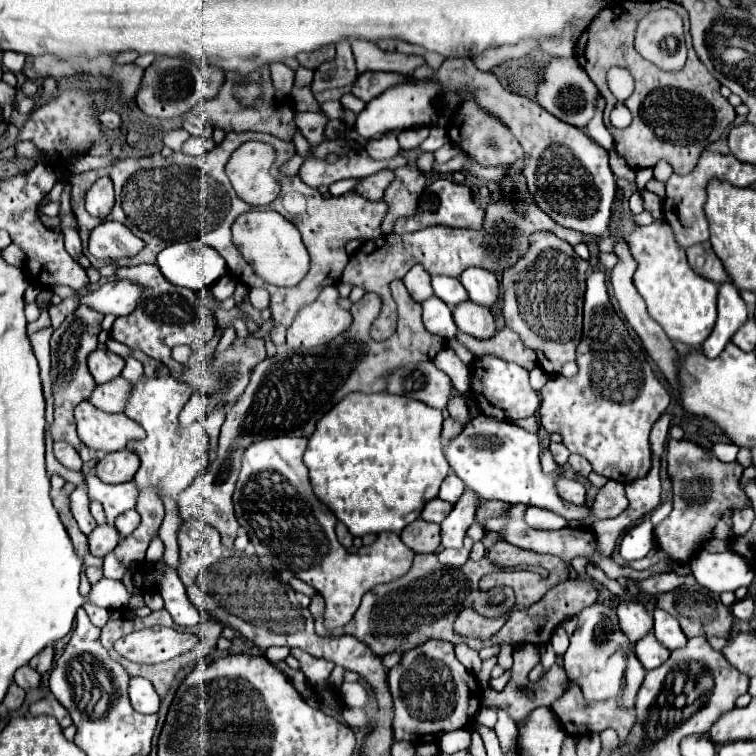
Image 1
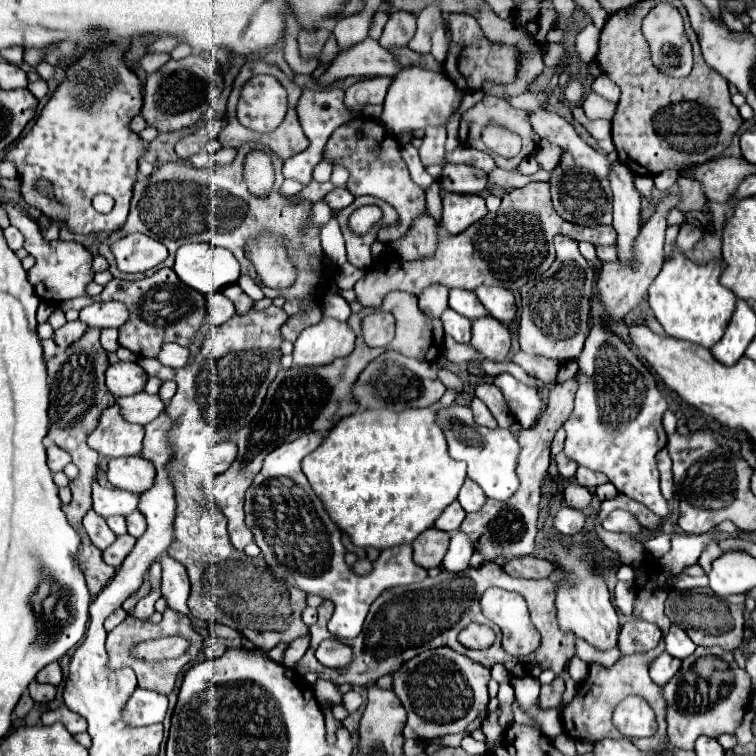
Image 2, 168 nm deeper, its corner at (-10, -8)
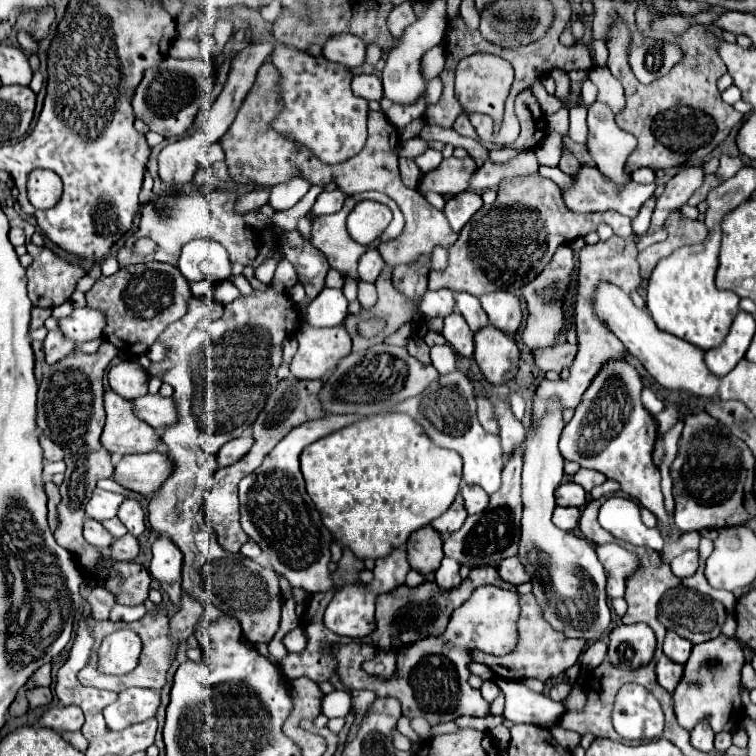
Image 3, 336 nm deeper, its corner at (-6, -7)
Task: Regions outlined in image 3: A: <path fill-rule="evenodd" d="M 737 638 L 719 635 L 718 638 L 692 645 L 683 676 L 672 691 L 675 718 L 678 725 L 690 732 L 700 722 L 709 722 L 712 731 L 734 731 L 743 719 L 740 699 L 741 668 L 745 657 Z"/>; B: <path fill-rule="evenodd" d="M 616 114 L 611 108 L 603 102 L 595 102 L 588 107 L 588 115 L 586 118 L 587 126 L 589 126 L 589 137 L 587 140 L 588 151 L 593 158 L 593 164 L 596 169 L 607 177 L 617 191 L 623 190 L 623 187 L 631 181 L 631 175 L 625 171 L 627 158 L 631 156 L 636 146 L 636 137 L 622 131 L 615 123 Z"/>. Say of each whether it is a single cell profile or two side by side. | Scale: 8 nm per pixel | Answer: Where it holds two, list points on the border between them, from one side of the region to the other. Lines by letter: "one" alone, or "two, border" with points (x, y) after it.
A: one
B: one

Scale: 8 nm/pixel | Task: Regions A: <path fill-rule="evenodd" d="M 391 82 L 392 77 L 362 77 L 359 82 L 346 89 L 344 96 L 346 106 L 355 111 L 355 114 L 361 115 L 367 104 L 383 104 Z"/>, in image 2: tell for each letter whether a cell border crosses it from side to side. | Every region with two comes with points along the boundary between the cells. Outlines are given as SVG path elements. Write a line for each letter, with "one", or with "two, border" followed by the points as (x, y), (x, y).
A: one

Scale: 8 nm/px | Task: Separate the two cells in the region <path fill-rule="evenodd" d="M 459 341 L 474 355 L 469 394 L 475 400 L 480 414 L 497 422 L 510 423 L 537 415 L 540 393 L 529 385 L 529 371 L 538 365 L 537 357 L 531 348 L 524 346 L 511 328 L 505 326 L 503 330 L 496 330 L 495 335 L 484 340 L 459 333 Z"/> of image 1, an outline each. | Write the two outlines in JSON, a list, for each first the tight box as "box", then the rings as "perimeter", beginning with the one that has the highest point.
[{"box":[459,326,538,371],"perimeter":[[[507,326],[503,330],[496,330],[495,335],[484,340],[459,333],[459,341],[473,353],[474,357],[498,356],[506,362],[521,365],[521,368],[528,371],[538,365],[535,352],[525,347],[520,337]]]},{"box":[469,356,540,423],"perimeter":[[[498,356],[474,357],[474,365],[470,369],[469,394],[475,400],[480,414],[497,422],[510,423],[537,415],[540,408],[540,393],[529,385],[529,373],[525,368],[521,368],[521,365],[506,362]]]}]

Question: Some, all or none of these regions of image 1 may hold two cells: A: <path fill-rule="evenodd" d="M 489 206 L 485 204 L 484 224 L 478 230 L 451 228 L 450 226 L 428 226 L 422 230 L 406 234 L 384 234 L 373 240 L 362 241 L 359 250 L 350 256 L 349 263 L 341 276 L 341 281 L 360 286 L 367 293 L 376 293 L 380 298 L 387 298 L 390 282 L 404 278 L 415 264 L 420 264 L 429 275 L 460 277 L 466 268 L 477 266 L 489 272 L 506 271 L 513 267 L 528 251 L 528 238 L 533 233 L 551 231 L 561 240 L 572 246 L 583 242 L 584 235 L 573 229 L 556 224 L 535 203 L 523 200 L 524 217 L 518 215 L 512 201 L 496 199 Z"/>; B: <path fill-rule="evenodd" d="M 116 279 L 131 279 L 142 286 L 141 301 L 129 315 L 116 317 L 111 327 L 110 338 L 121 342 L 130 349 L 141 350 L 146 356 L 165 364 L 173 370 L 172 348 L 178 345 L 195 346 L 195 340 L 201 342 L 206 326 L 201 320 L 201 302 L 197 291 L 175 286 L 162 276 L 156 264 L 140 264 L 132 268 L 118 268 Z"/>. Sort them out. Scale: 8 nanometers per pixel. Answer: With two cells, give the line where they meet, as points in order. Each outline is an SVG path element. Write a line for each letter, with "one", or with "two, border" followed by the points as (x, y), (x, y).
A: one
B: one

